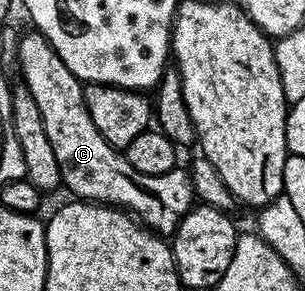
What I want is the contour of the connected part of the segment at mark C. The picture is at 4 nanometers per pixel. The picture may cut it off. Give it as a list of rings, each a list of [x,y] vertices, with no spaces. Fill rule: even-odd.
[[[29,32],[18,42],[18,66],[22,69],[21,81],[28,88],[32,100],[36,100],[36,108],[40,108],[40,116],[44,116],[44,132],[48,132],[48,141],[56,151],[56,164],[60,164],[62,186],[70,189],[75,199],[96,202],[107,206],[117,206],[129,212],[143,226],[159,236],[173,235],[180,220],[195,205],[194,184],[185,169],[175,168],[160,176],[144,176],[144,172],[136,172],[132,164],[128,164],[125,153],[119,147],[108,144],[104,136],[92,124],[92,116],[84,104],[84,86],[78,77],[68,72],[68,64],[56,56],[52,44],[43,34]]]

